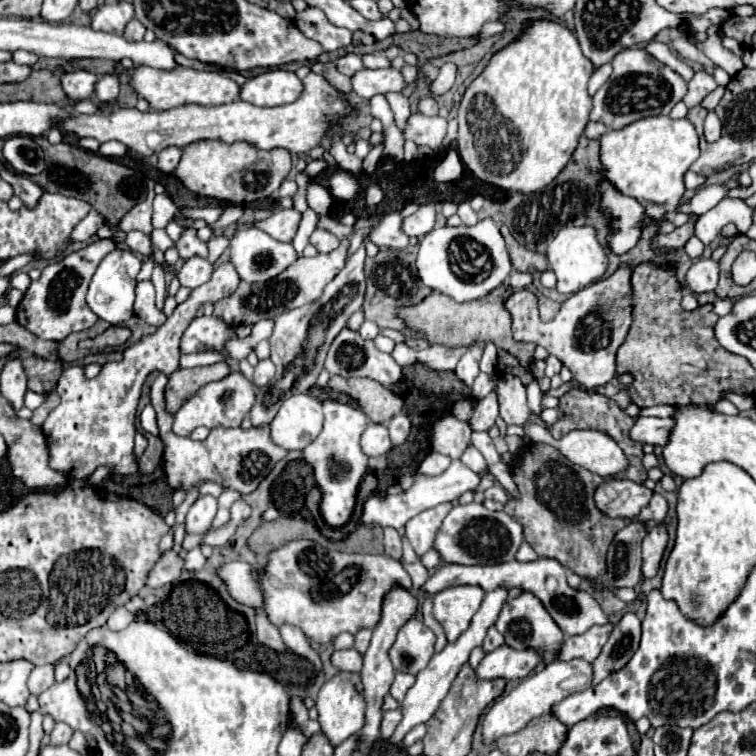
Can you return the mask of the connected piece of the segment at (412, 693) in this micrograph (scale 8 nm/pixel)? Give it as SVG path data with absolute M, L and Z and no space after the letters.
M496 588L496 590L486 592L486 596L484 596L484 600L482 600L482 606L480 606L480 610L474 614L474 618L472 618L468 630L462 632L462 636L460 636L456 642L448 644L440 654L434 654L434 658L430 660L430 664L428 664L424 670L420 670L420 672L416 674L416 684L408 690L408 694L406 694L406 698L404 698L404 702L402 702L402 714L404 714L404 718L402 718L402 722L398 724L398 728L396 728L394 736L390 738L390 742L394 742L394 744L400 746L404 734L406 734L410 728L414 728L416 724L422 724L422 722L428 722L428 720L430 720L430 716L436 712L436 708L440 706L440 702L442 702L444 696L448 694L448 688L450 688L452 680L456 678L456 674L460 672L460 668L468 662L470 652L472 652L476 646L482 644L482 640L484 640L488 628L496 624L498 612L502 612L502 608L504 608L504 604L506 604L506 598L508 598L508 590L506 590L506 588Z

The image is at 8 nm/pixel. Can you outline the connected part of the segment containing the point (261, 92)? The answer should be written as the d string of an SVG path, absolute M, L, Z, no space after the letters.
M270 70L250 78L242 90L240 98L256 106L280 106L294 102L302 92L302 82L294 72Z

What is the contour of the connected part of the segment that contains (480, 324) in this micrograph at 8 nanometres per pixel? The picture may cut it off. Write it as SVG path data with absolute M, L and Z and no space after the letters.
M496 288L488 292L484 298L470 300L470 302L456 302L446 294L432 292L426 300L418 304L410 304L400 308L400 318L406 320L406 326L416 332L424 334L430 344L444 344L444 346L470 346L474 342L494 342L498 348L514 354L524 368L530 368L534 356L534 344L516 342L510 332L510 314L504 308L504 288Z

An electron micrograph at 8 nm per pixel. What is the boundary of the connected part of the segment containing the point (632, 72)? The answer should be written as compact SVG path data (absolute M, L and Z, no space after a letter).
M626 48L618 52L612 60L612 68L614 72L610 76L610 84L604 84L594 94L594 108L590 112L590 120L604 122L608 128L620 130L646 116L670 114L674 104L686 94L686 82L642 48Z

